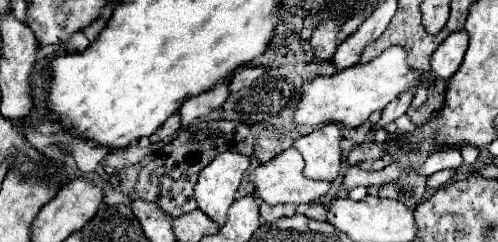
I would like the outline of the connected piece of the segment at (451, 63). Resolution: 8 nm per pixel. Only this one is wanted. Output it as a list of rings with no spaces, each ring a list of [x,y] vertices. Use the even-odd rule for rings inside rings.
[[[466,30],[460,32],[452,32],[434,52],[434,56],[430,58],[430,66],[434,70],[434,74],[438,78],[448,80],[462,64],[464,54],[468,48],[468,34]]]

